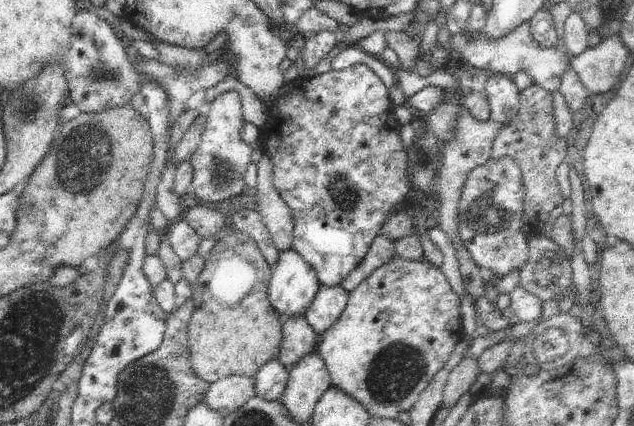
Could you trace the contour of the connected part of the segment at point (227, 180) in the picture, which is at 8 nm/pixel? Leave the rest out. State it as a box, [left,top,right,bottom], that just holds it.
[190,91,253,209]

